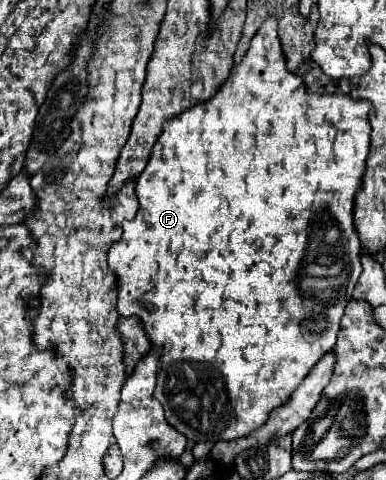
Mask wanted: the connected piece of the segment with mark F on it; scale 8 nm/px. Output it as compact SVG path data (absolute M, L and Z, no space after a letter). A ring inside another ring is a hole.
M268 16L264 20L264 24L260 26L260 30L256 32L256 36L252 38L250 42L250 48L248 52L244 54L244 58L232 66L232 72L224 84L224 88L220 88L220 92L216 92L216 96L212 96L212 100L206 100L204 104L196 104L192 108L188 108L186 112L182 112L178 118L174 116L172 120L168 120L164 124L164 130L158 138L158 142L154 144L152 148L152 156L144 168L144 172L136 178L136 194L138 194L138 202L140 202L140 208L138 208L138 214L134 220L128 220L122 224L124 232L122 232L122 238L110 246L108 250L108 264L110 268L114 270L114 274L118 276L118 312L120 316L132 316L132 314L138 314L144 322L144 328L146 328L146 334L152 342L152 346L158 346L162 344L162 350L164 354L168 352L170 360L168 364L172 366L172 386L168 386L168 390L156 390L156 398L160 400L160 404L164 406L164 414L166 414L166 420L172 428L176 428L178 432L182 432L188 440L236 440L240 436L246 436L248 432L252 432L254 428L262 426L270 414L270 410L278 408L280 404L284 404L290 394L296 390L296 386L306 378L306 374L310 372L310 368L328 352L334 348L336 344L336 336L338 336L338 328L340 328L340 318L344 314L344 308L348 304L348 300L352 300L352 290L358 282L358 276L362 272L362 264L360 264L360 258L358 258L358 252L360 252L360 238L356 238L356 228L354 228L354 196L358 192L358 188L362 186L362 174L364 174L364 168L366 168L366 158L368 158L368 152L370 152L370 126L368 126L368 110L370 110L370 104L368 100L352 100L348 94L308 94L306 92L306 84L300 76L292 74L286 66L286 58L284 58L284 52L282 52L282 44L280 44L280 38L278 38L278 32L276 32L276 26L278 26L278 18L276 16ZM314 306L318 310L318 306L322 306L322 312L314 316ZM176 362L198 362L198 374L196 374L196 386L192 386L192 382L184 382L182 380L182 372L176 370ZM226 392L228 392L228 402L230 402L230 410L232 410L232 420L228 420L226 424Z

